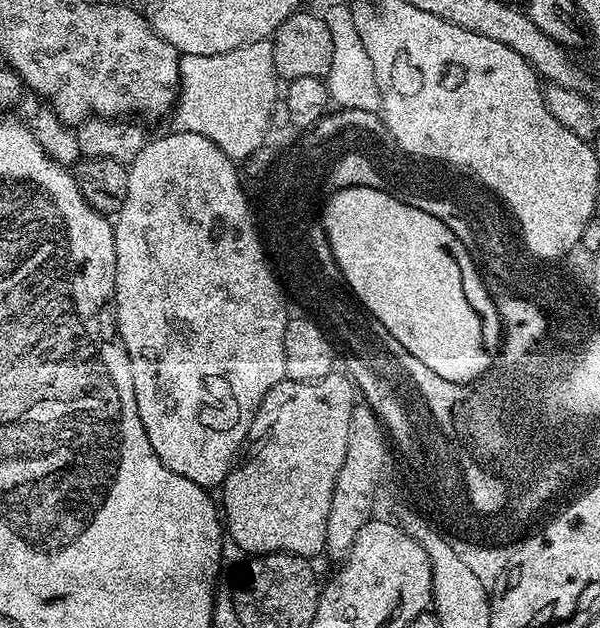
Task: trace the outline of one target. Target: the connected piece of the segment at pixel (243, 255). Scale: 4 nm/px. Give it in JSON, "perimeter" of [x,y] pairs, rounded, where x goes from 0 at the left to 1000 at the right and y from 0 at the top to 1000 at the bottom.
{"perimeter":[[[282,207],[277,217],[253,223],[237,229],[232,245],[212,263],[215,269],[212,315],[202,333],[192,339],[188,357],[192,379],[188,476],[195,498],[195,532],[218,576],[218,608],[225,615],[225,640],[232,666],[245,685],[245,697],[252,697],[252,712],[258,715],[258,723],[265,723],[265,736],[272,736],[278,748],[305,755],[305,761],[325,768],[333,777],[355,780],[375,769],[378,755],[392,744],[392,728],[413,702],[415,680],[445,621],[452,621],[465,607],[475,604],[472,532],[485,506],[485,497],[475,492],[477,473],[472,470],[470,454],[455,439],[453,432],[442,428],[442,420],[435,420],[425,338],[418,330],[403,275],[388,250],[365,239],[365,232],[358,232],[358,226],[352,226],[348,220],[338,220],[338,213]]]}

